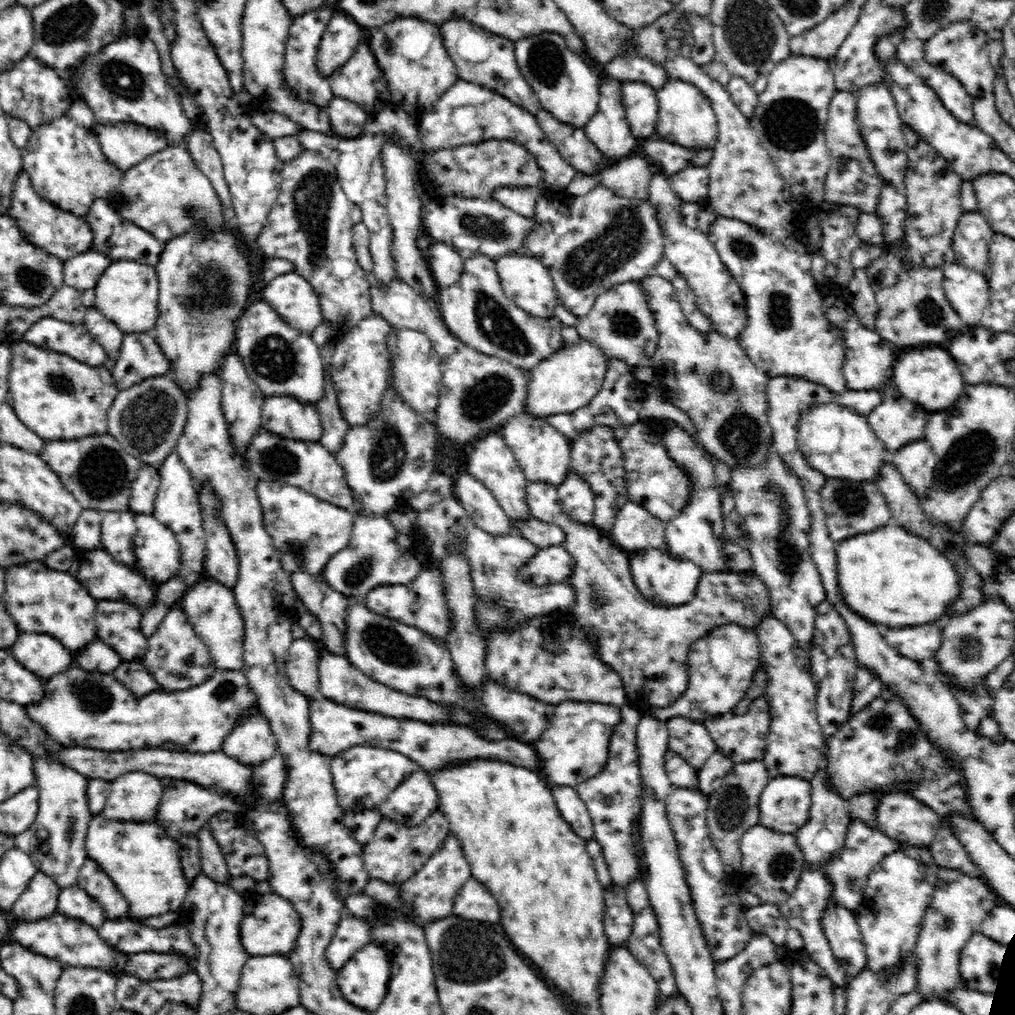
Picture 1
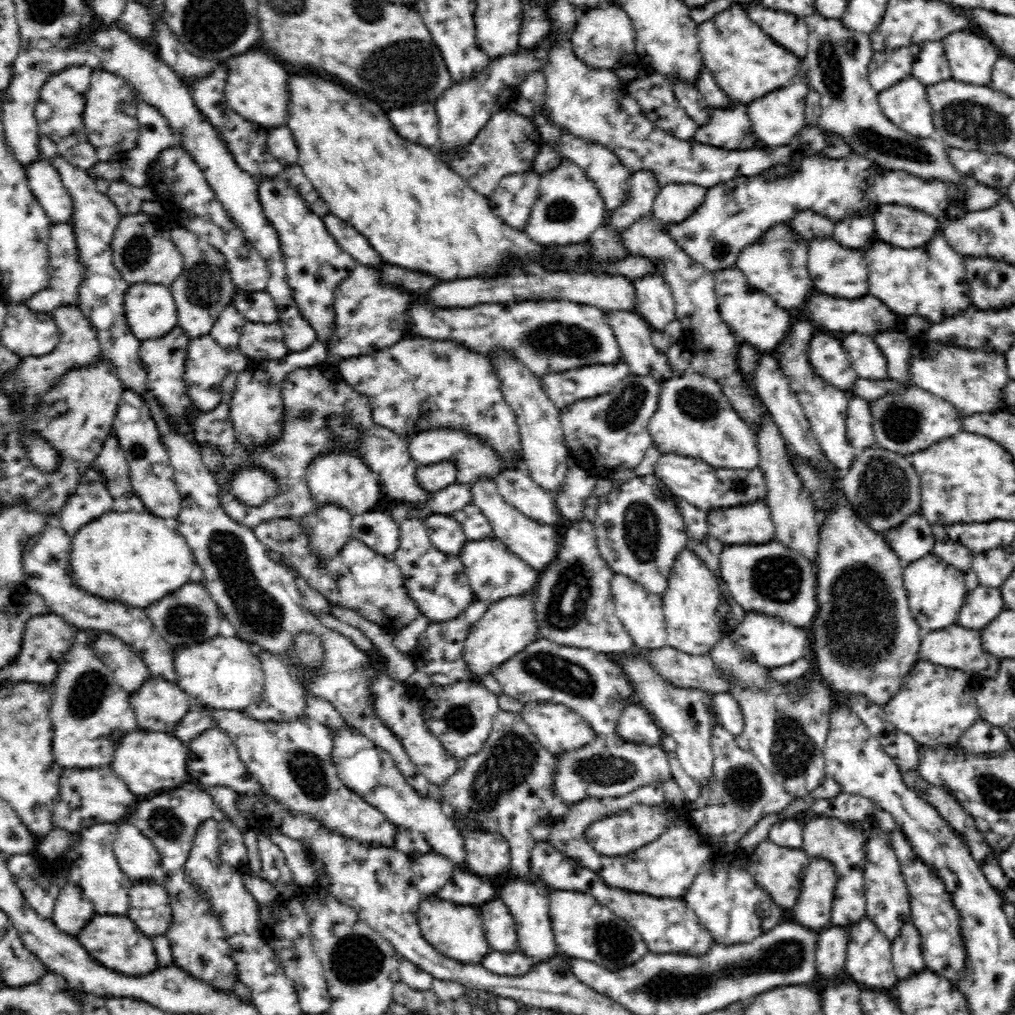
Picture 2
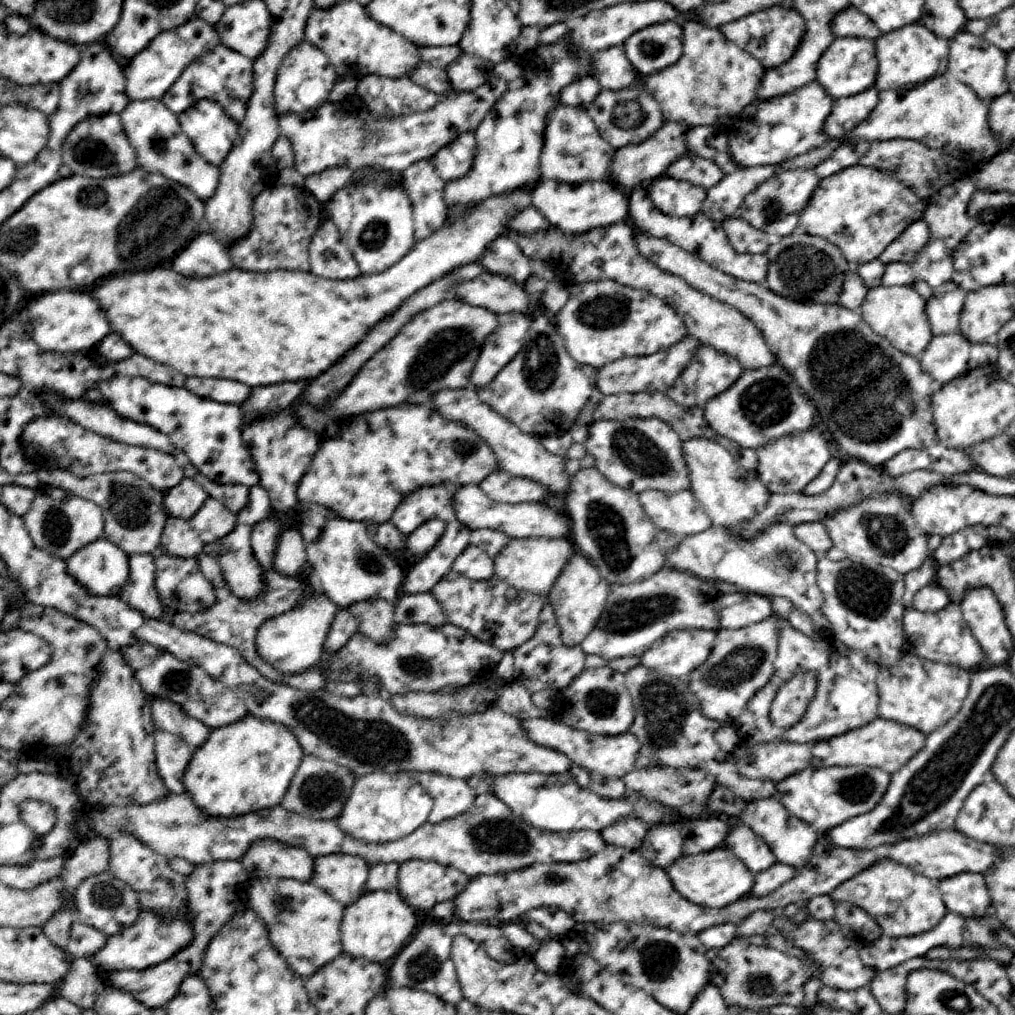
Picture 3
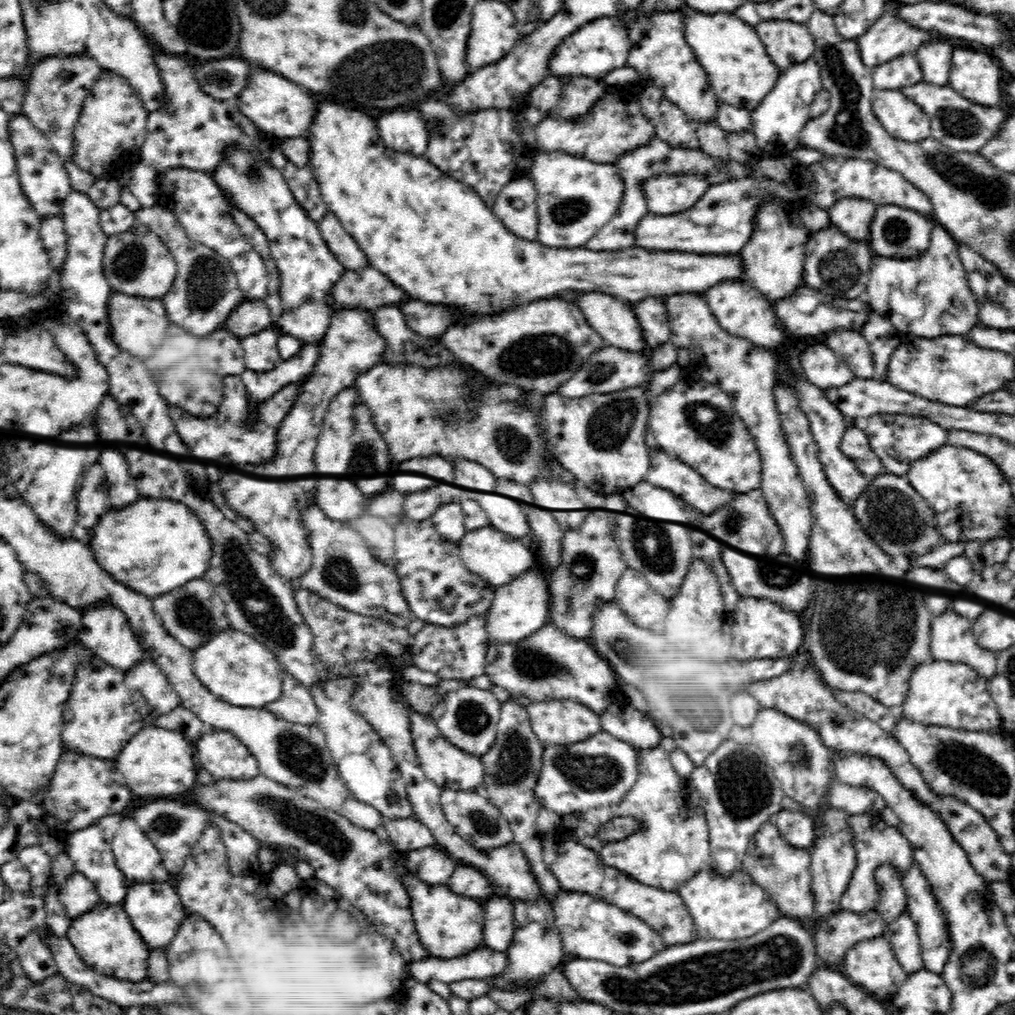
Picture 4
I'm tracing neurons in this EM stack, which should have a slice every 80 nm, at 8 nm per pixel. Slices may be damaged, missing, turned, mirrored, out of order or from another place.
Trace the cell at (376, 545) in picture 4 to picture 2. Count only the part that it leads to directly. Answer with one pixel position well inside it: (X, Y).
(379, 531)

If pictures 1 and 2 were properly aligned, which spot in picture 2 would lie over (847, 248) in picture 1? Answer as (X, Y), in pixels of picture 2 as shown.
(263, 858)

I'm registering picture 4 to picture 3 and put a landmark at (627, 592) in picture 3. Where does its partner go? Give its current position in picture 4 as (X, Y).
(554, 643)

